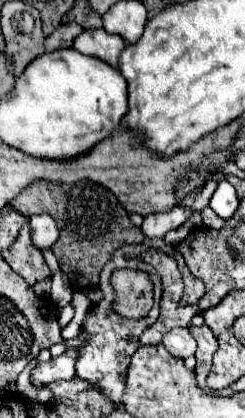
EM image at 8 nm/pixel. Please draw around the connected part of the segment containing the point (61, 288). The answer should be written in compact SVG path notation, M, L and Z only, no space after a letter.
M63 273L53 275L53 287L51 287L51 301L63 309L73 297L73 291L69 289L69 279Z

